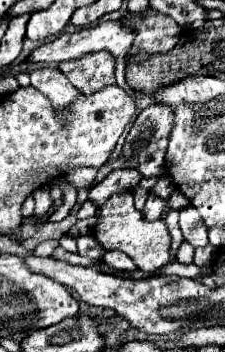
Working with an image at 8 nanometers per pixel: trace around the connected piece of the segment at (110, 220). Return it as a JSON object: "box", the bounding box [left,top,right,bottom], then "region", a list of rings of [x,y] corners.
{"box":[94,191,172,271],"region":[[[122,191],[112,195],[100,209],[98,209],[98,221],[94,225],[94,237],[98,239],[98,243],[108,251],[108,249],[118,249],[124,251],[140,271],[156,271],[160,267],[164,267],[166,263],[170,263],[172,259],[172,251],[170,251],[170,243],[172,237],[168,233],[168,227],[164,223],[164,219],[156,219],[156,221],[148,221],[144,217],[142,211],[138,211],[134,207],[132,201],[132,193],[130,191]]]}

